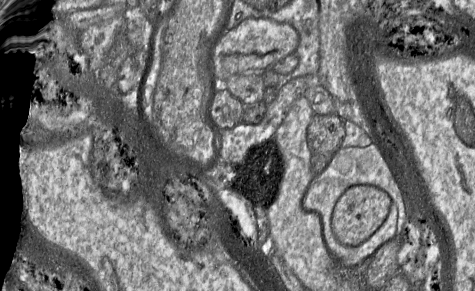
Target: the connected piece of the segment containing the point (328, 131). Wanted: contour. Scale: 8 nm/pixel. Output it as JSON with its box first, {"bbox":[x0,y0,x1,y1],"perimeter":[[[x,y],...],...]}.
{"bbox":[307,113,344,154],"perimeter":[[[335,113],[315,114],[307,128],[307,143],[312,154],[335,154],[344,136],[344,121]]]}

